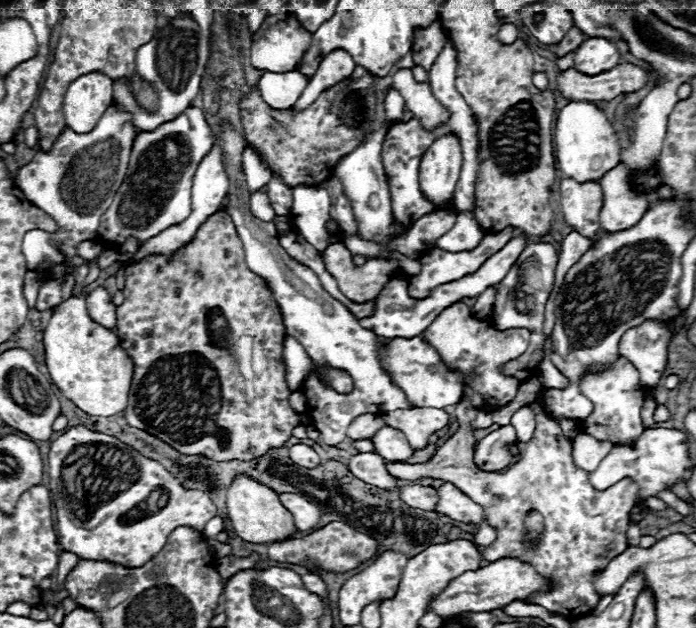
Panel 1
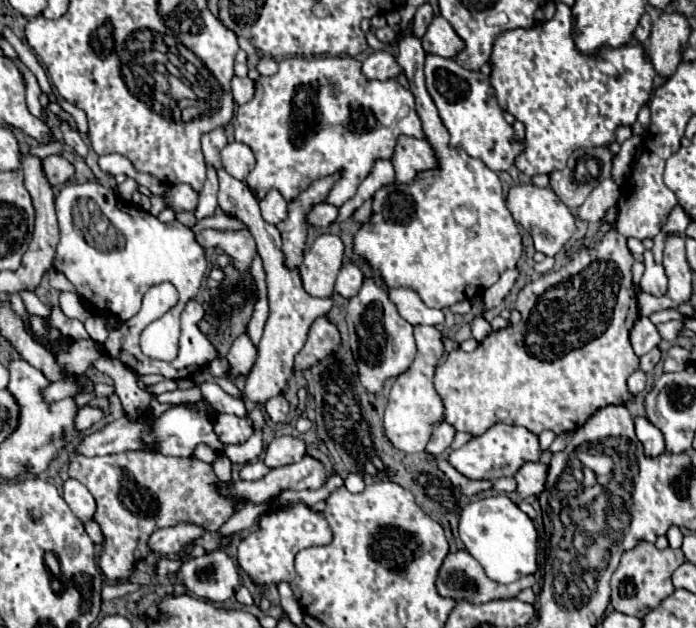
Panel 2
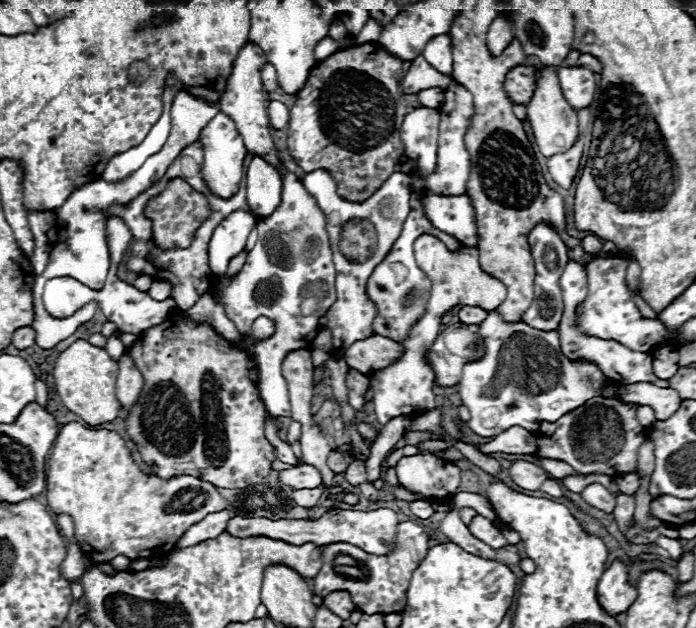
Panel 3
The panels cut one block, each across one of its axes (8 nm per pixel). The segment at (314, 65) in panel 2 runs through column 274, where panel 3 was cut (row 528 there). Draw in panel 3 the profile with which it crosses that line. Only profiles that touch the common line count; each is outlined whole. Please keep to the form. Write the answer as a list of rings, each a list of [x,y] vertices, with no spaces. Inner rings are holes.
[[[78,422],[66,424],[50,450],[48,460],[48,506],[52,514],[68,514],[74,522],[74,538],[88,560],[102,564],[122,554],[126,558],[162,558],[168,554],[180,536],[206,514],[226,508],[225,499],[209,482],[194,476],[174,476],[160,480],[154,474],[146,474],[128,454],[124,440],[110,430],[90,430]]]

